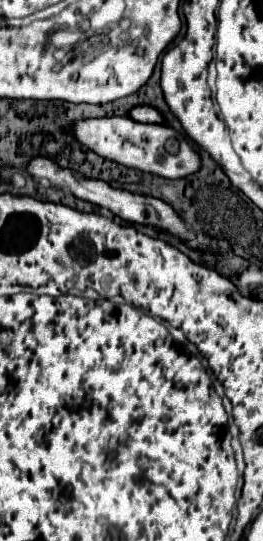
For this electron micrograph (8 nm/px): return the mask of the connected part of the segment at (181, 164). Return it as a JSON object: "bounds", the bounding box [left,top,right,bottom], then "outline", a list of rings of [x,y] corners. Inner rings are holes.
{"bounds":[73,118,201,178],"outline":[[[95,118],[95,120],[81,120],[73,126],[73,132],[77,140],[87,146],[89,150],[97,152],[103,158],[109,158],[113,162],[119,162],[129,168],[137,168],[141,172],[151,172],[161,178],[185,178],[189,174],[195,174],[201,170],[201,156],[193,150],[189,140],[175,132],[169,126],[159,126],[159,124],[141,124],[131,118]],[[169,138],[179,140],[179,152],[169,154],[165,150],[165,142]]]}

